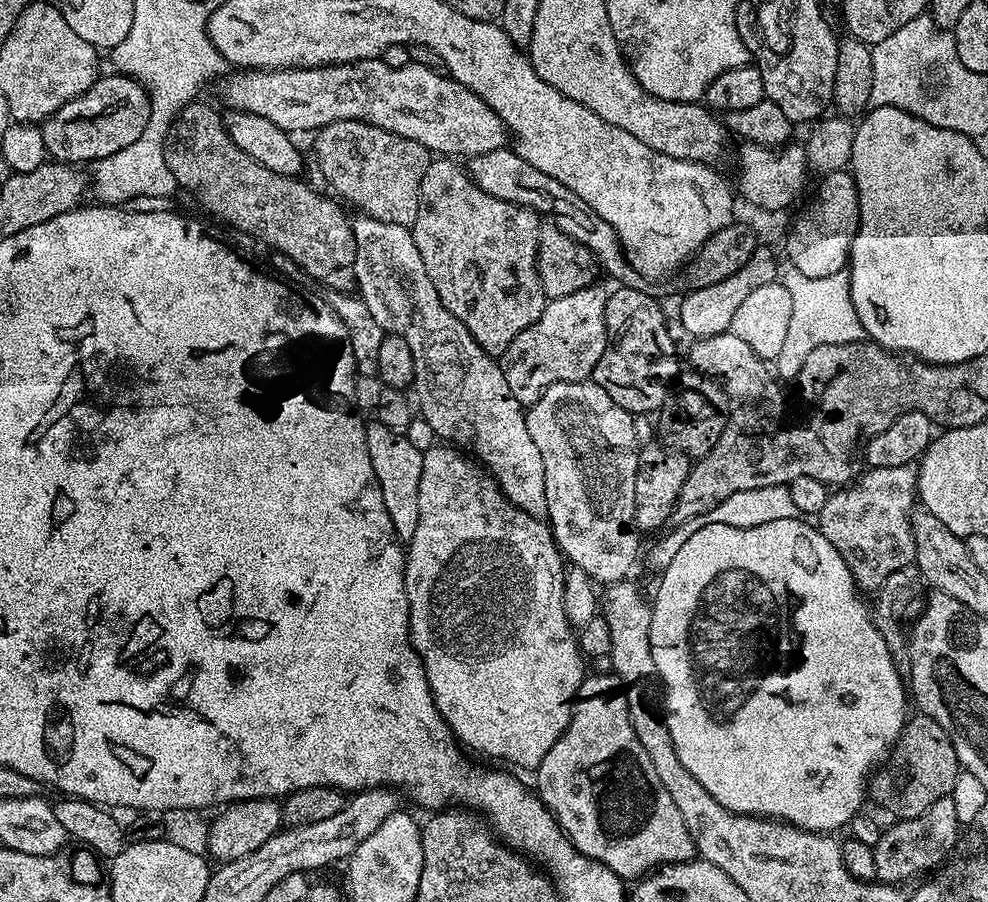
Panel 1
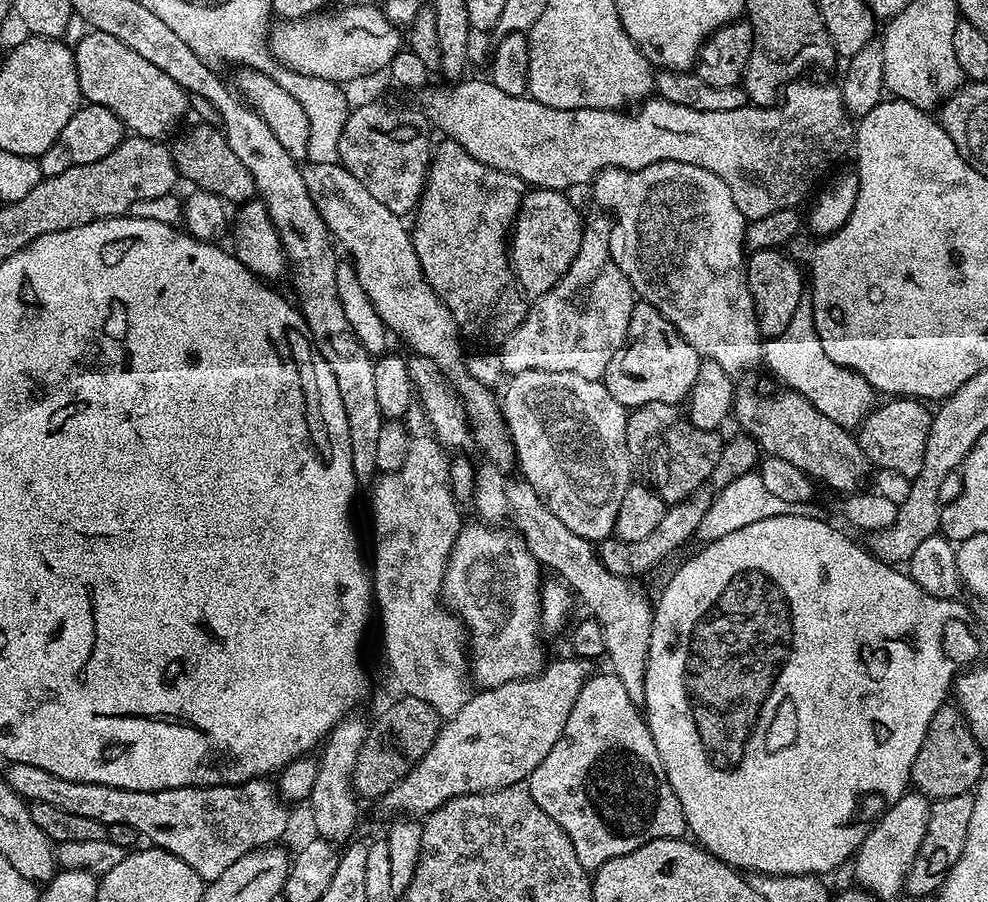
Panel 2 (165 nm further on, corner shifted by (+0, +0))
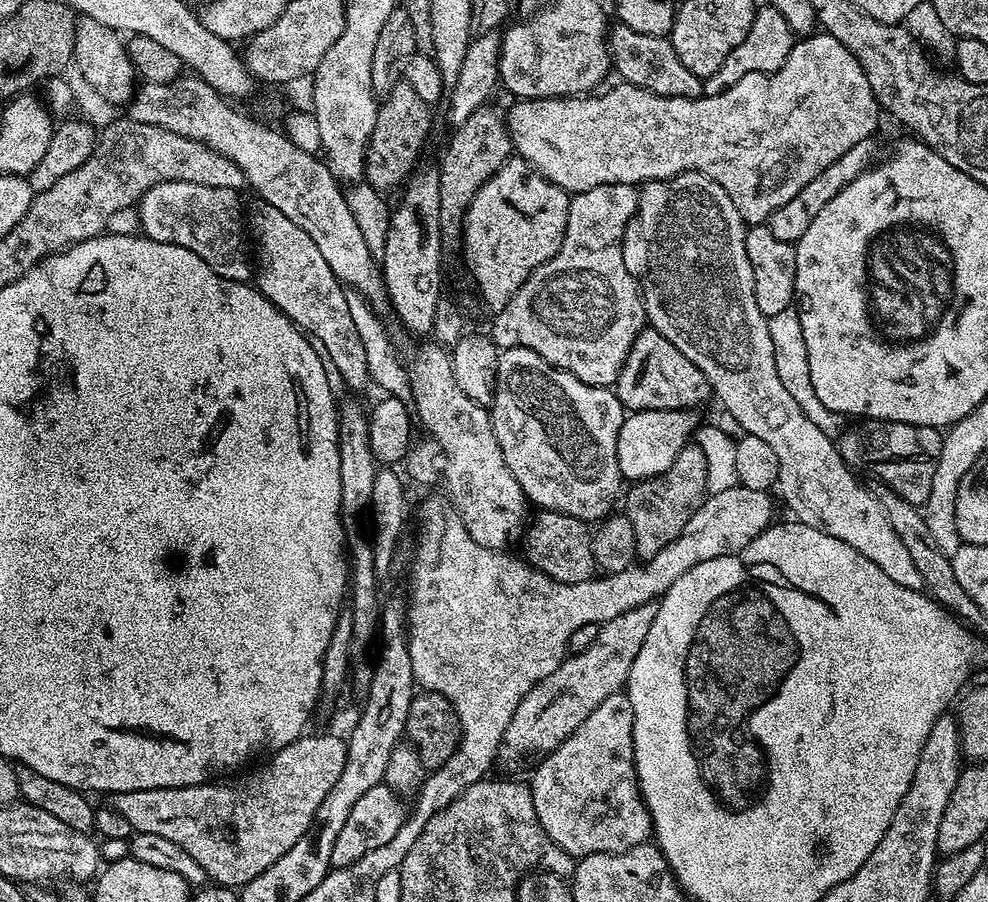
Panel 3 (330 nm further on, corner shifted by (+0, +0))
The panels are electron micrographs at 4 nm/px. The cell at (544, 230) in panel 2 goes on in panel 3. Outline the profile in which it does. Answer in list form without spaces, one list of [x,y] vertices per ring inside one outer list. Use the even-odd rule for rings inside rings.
[[[515,154],[509,156],[508,161],[480,187],[478,194],[474,194],[464,216],[462,229],[464,264],[472,268],[472,280],[476,283],[485,306],[489,308],[489,313],[501,312],[506,302],[510,302],[510,298],[518,294],[522,282],[530,278],[534,269],[550,262],[550,258],[558,254],[562,238],[566,234],[569,199],[569,193],[563,192],[557,184],[547,180],[542,173],[534,171],[521,156]]]

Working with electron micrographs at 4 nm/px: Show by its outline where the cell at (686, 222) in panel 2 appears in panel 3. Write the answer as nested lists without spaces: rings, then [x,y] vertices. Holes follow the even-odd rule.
[[[683,172],[669,180],[651,180],[639,189],[639,194],[640,201],[636,207],[636,214],[629,224],[624,226],[622,258],[626,262],[626,270],[630,270],[630,274],[638,281],[640,294],[644,297],[644,314],[647,323],[658,329],[667,340],[674,342],[674,346],[678,346],[678,350],[682,350],[682,354],[686,354],[686,358],[690,358],[690,362],[694,362],[694,366],[698,366],[698,370],[706,374],[711,395],[720,399],[720,404],[728,411],[729,418],[741,428],[739,431],[754,438],[762,438],[762,442],[768,443],[770,450],[774,450],[774,454],[778,457],[780,496],[784,499],[785,506],[796,515],[793,517],[799,523],[814,526],[814,530],[818,530],[822,536],[838,538],[838,542],[846,542],[846,546],[850,546],[852,551],[857,552],[861,560],[874,562],[874,566],[882,570],[882,574],[890,578],[891,583],[898,582],[898,586],[906,586],[908,592],[921,591],[924,588],[922,574],[918,574],[918,569],[910,559],[909,551],[906,550],[906,546],[902,546],[898,534],[894,534],[894,526],[890,526],[890,518],[886,518],[886,510],[882,510],[880,499],[876,497],[875,491],[856,481],[857,473],[849,468],[847,462],[840,456],[839,447],[834,443],[833,437],[822,434],[822,430],[818,430],[818,426],[814,426],[814,422],[810,422],[810,418],[802,414],[802,406],[794,402],[794,397],[787,392],[786,386],[782,386],[782,378],[778,378],[778,366],[774,366],[774,342],[770,342],[768,317],[762,314],[762,310],[758,310],[758,302],[754,302],[754,270],[750,266],[750,258],[746,258],[746,225],[738,214],[734,202],[730,202],[730,194],[726,194],[726,190],[718,186],[718,182],[706,178],[706,174],[697,172]]]

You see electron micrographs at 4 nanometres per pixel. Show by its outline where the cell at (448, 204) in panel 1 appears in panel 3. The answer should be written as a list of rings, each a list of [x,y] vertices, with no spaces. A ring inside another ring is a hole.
[[[485,106],[474,110],[466,122],[455,125],[452,137],[448,140],[448,149],[444,152],[444,161],[438,164],[440,169],[440,231],[445,237],[459,237],[464,227],[464,216],[468,212],[474,194],[498,171],[509,156],[513,155],[512,136],[508,133],[505,117]]]

